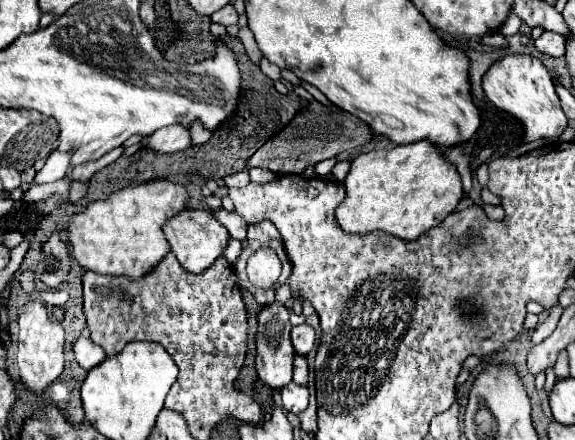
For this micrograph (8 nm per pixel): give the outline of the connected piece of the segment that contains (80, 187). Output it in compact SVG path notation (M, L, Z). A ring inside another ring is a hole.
M73 180L73 184L71 184L71 192L69 192L69 200L71 200L71 202L77 202L79 198L83 198L83 196L85 196L87 188L89 188L89 184L87 184L87 182Z

